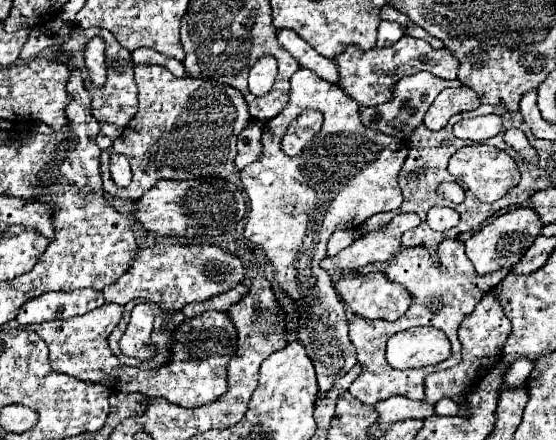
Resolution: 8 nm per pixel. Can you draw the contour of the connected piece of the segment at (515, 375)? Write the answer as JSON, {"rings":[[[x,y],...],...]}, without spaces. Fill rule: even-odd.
{"rings":[[[518,358],[518,360],[508,368],[508,372],[506,372],[506,376],[504,376],[504,382],[506,382],[508,386],[524,386],[524,382],[526,382],[528,374],[532,372],[532,368],[534,368],[534,362],[530,362],[530,360],[526,360],[526,358]]]}

